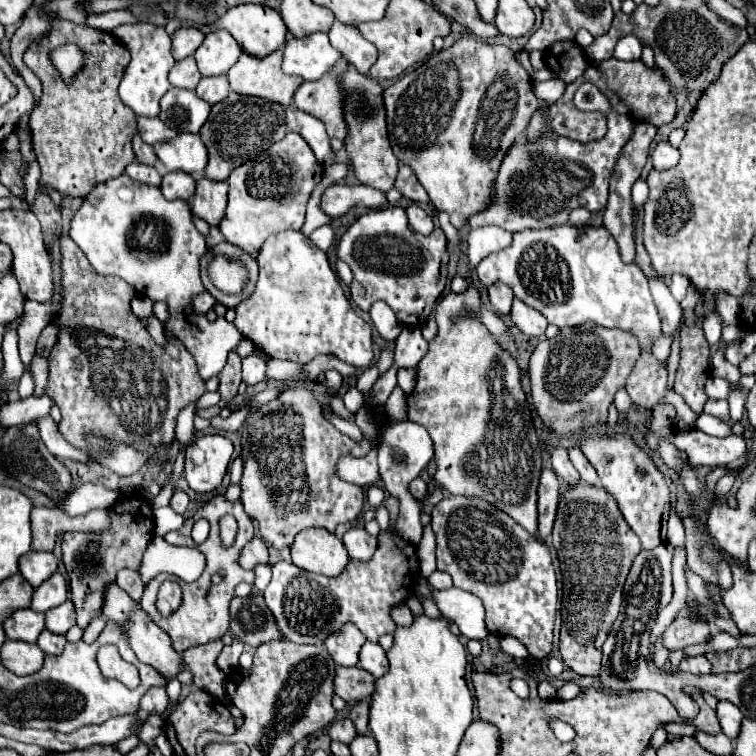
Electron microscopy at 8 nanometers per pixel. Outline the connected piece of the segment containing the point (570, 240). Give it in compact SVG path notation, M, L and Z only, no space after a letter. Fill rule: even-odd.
M566 223L558 227L518 231L514 233L514 239L506 249L484 257L482 263L476 267L476 273L484 285L492 285L496 281L506 283L520 301L538 309L548 319L548 323L554 323L560 329L576 327L584 321L594 321L596 325L604 327L626 329L638 337L640 349L644 351L650 351L650 339L662 333L660 315L652 301L646 275L640 271L638 265L626 265L620 259L616 241L602 227L588 227L584 231L578 231L576 227Z

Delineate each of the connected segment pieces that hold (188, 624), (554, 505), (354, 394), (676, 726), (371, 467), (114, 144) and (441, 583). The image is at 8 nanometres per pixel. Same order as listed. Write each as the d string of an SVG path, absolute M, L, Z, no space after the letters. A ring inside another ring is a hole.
M222 495L214 497L212 501L208 501L204 505L204 517L210 521L210 535L208 539L200 545L200 551L206 555L206 569L204 569L204 575L196 581L196 583L184 583L180 581L178 577L172 577L168 573L162 573L158 575L156 579L152 579L152 583L146 585L144 589L144 595L142 595L142 601L140 601L140 607L148 613L148 617L152 617L152 621L156 621L158 627L162 627L170 637L172 637L172 647L182 653L184 649L190 649L190 647L196 647L196 645L204 645L204 643L210 643L214 639L220 639L226 631L228 631L228 621L230 621L230 601L234 599L234 587L242 581L246 583L254 583L254 573L252 571L246 571L238 565L238 555L242 551L242 547L254 537L254 525L252 525L252 519L244 513L242 509L242 503L236 501L236 503L230 503L226 501ZM222 515L234 515L238 519L238 525L240 525L240 533L238 533L238 541L232 545L232 549L226 549L220 541L220 535L218 535L218 519ZM164 579L172 579L172 581L178 581L182 585L182 591L184 591L184 601L182 601L182 607L172 613L170 617L160 617L160 613L156 611L156 595L158 595L158 587Z
M544 469L538 487L538 537L546 539L552 533L552 523L558 509L558 477L552 469Z
M350 389L344 393L344 403L346 407L350 407L350 413L358 413L358 409L362 407L362 393L356 389Z
M666 723L664 725L668 735L676 735L676 737L684 737L684 735L694 735L696 727L690 723Z
M372 449L366 457L342 455L336 465L336 475L348 483L356 485L378 485L380 473L376 463L376 449Z
M54 19L50 35L26 49L24 63L42 81L40 103L30 113L32 147L42 169L40 179L62 195L86 197L98 183L120 177L124 167L134 161L132 137L138 133L136 113L118 97L118 83L130 63L126 45L108 31ZM70 41L86 51L86 65L74 85L64 85L56 69L52 69L48 53Z
M434 571L434 573L428 577L428 581L430 581L436 589L448 589L448 587L452 587L452 579L450 579L448 573L444 573L444 571Z

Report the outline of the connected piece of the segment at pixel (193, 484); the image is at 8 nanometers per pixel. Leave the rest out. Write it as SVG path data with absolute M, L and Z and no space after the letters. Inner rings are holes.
M204 435L186 449L184 479L196 493L214 491L224 475L232 457L232 441L222 435Z

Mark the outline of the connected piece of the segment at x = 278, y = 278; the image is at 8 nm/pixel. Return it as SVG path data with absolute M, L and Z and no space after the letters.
M282 231L268 237L266 243L260 247L256 261L260 267L256 289L248 299L242 299L238 303L234 319L234 325L240 329L244 337L254 341L254 345L264 349L272 359L284 359L306 365L320 353L332 353L340 361L356 367L372 365L374 353L370 325L352 309L344 293L344 287L328 261L328 255L320 251L304 233Z

